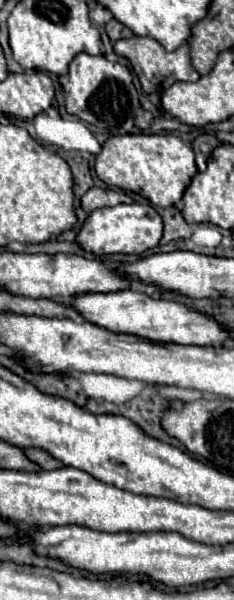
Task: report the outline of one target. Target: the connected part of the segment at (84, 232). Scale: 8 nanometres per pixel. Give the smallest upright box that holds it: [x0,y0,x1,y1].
[76,204,162,256]

